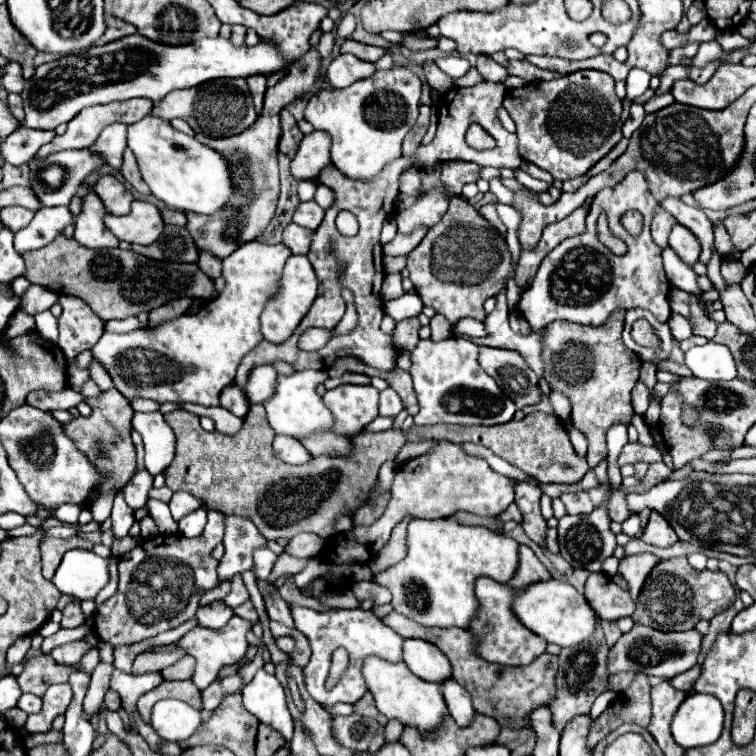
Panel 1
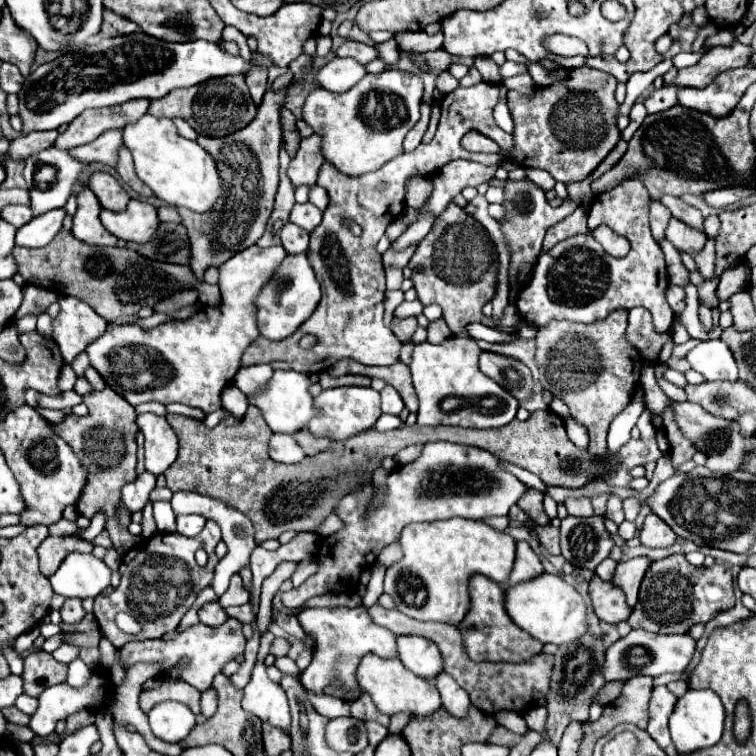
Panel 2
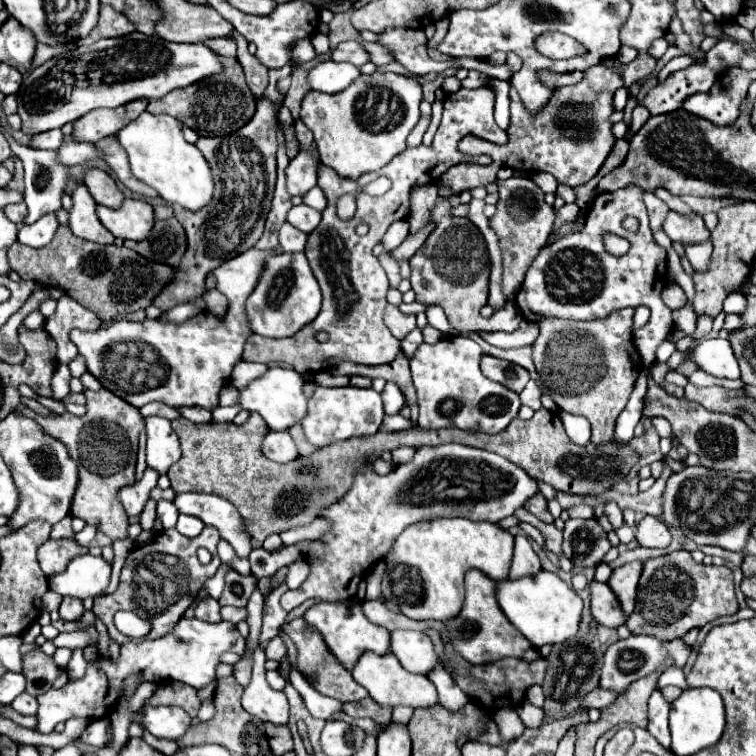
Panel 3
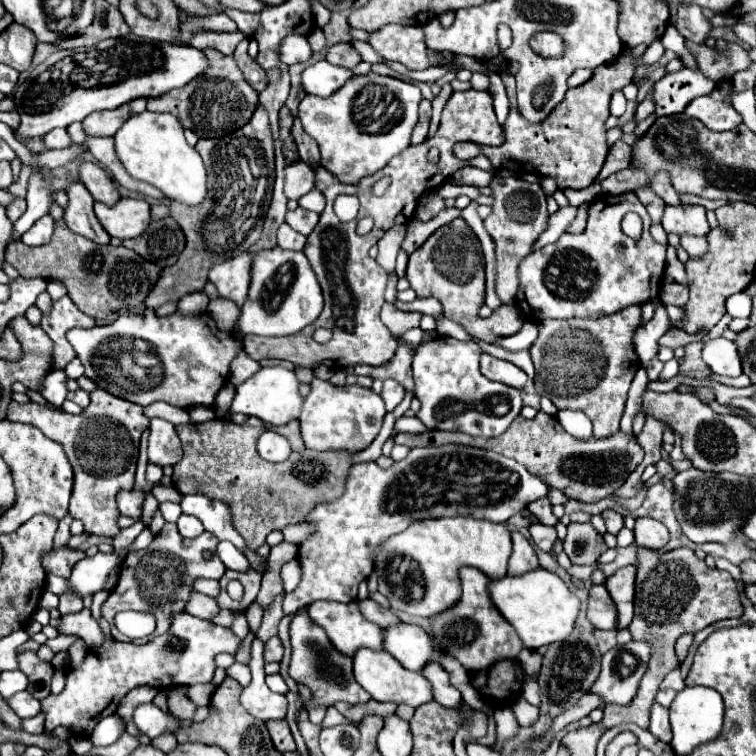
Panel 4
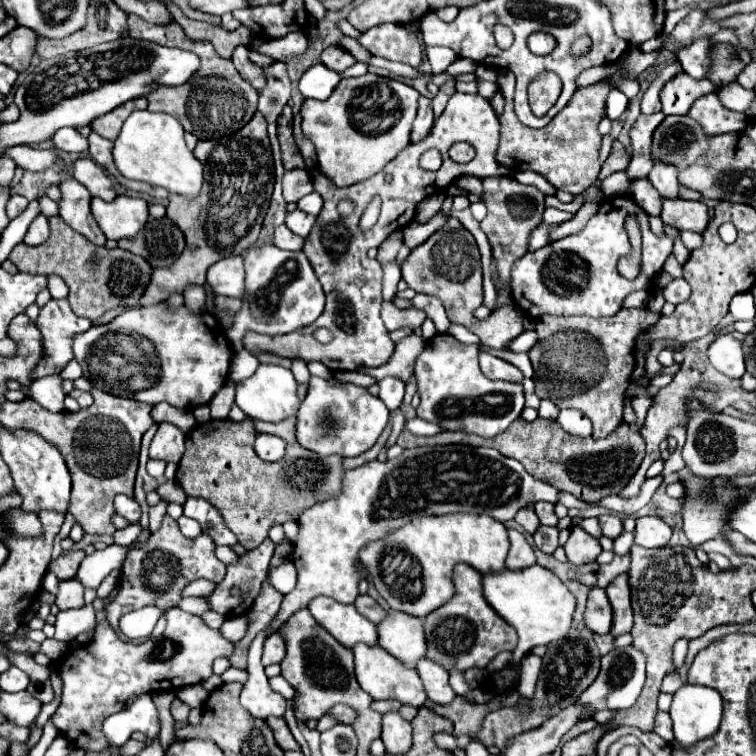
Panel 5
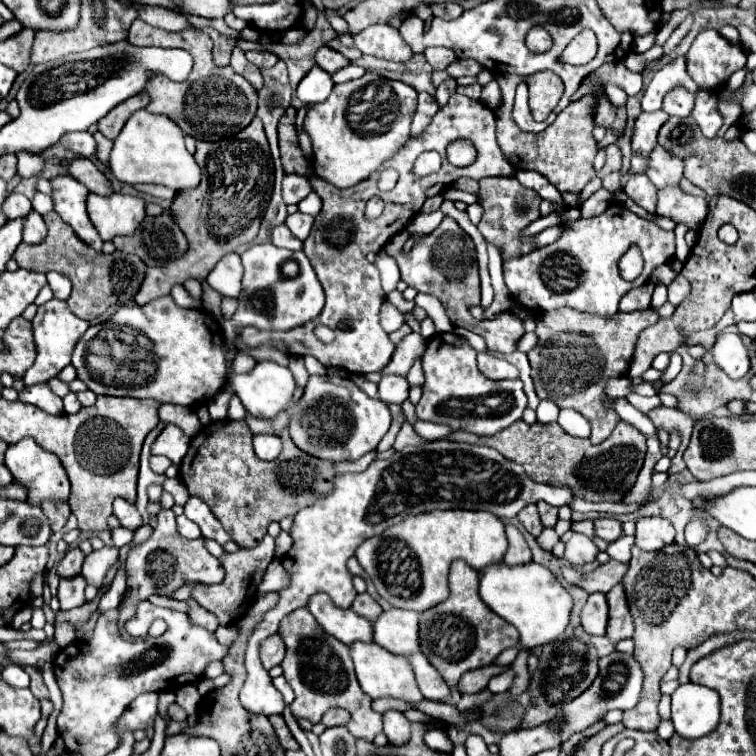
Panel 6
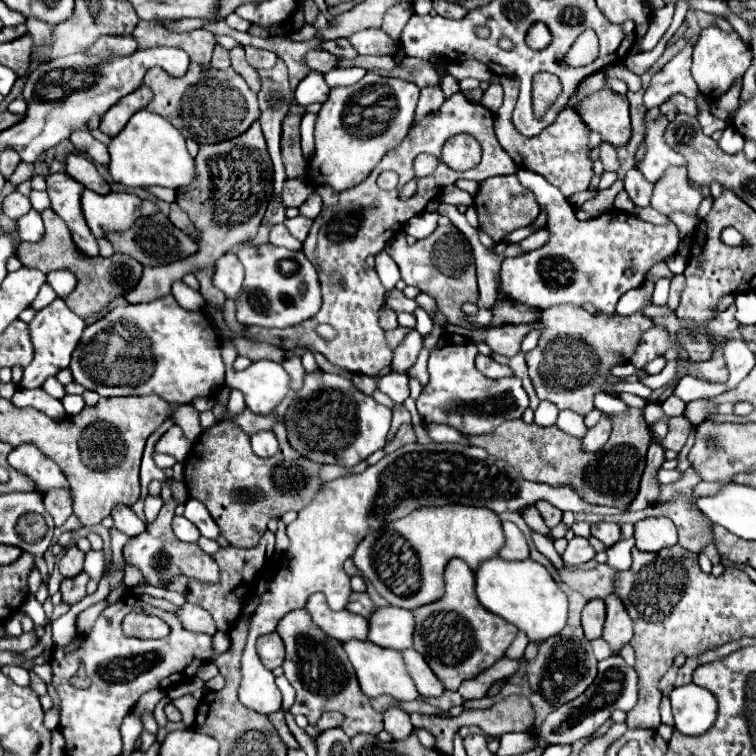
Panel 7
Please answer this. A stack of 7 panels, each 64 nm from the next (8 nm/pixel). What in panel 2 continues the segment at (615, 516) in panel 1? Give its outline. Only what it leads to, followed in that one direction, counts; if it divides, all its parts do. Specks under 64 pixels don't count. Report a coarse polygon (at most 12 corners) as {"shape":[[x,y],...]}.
{"shape":[[610,496],[606,516],[614,524],[624,522],[622,500]]}

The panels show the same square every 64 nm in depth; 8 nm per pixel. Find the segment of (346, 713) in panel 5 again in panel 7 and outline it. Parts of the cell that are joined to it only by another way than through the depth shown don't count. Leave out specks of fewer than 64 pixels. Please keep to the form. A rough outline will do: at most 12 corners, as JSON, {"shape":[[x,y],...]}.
{"shape":[[324,712],[318,720],[318,732],[338,728],[342,714]]}

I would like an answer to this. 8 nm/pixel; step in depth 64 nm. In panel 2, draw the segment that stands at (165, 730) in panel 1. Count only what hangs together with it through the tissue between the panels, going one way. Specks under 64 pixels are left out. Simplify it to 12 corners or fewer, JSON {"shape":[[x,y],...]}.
{"shape":[[162,702],[148,714],[154,736],[184,740],[196,724],[188,706]]}

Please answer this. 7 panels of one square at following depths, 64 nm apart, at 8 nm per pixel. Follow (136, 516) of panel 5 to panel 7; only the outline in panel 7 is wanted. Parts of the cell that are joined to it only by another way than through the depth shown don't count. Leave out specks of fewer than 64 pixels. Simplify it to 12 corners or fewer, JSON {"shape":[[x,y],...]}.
{"shape":[[128,506],[112,510],[114,528],[138,536],[146,524]]}

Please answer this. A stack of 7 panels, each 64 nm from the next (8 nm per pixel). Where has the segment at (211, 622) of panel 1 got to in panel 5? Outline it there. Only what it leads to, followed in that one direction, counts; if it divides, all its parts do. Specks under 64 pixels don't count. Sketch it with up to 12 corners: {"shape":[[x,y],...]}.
{"shape":[[182,598],[178,608],[196,616],[210,610],[202,598]]}

